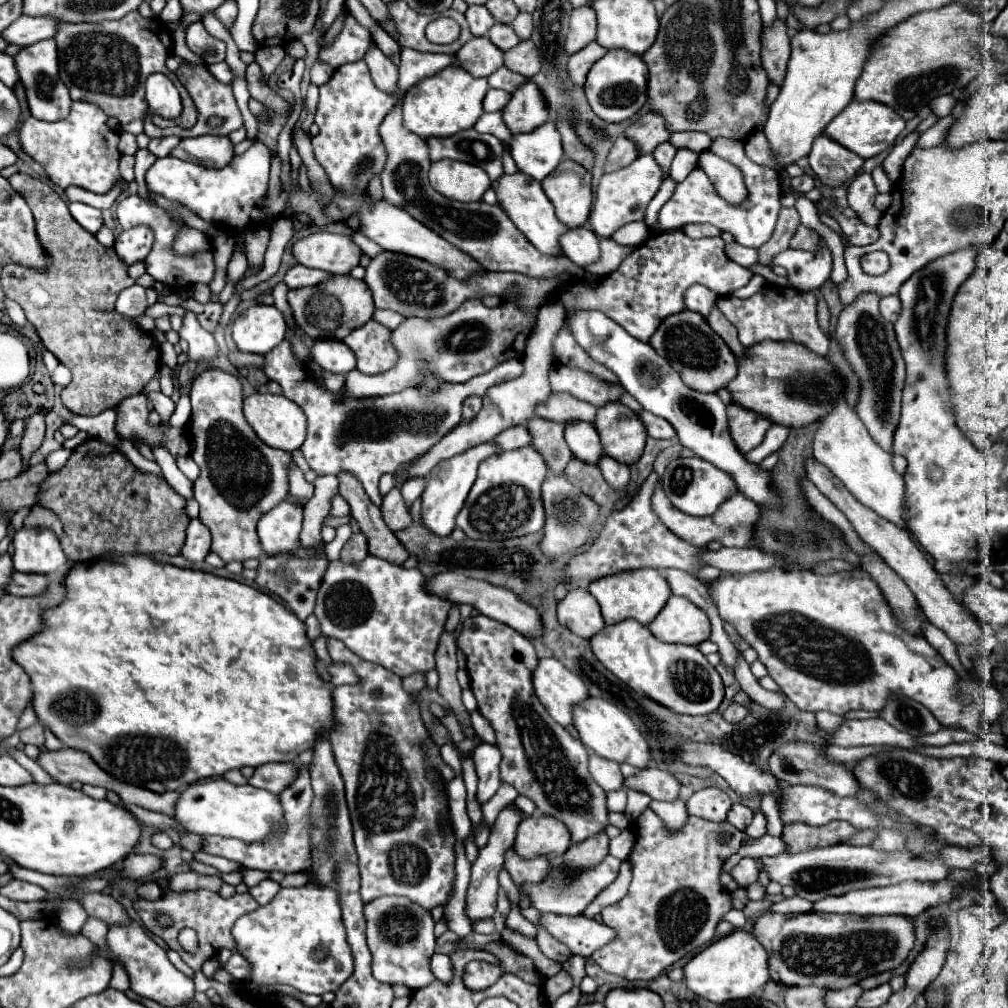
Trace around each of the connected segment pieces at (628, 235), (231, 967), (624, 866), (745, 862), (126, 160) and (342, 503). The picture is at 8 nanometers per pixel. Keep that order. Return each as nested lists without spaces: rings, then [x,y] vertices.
[[[629,223],[627,227],[621,227],[615,235],[615,241],[619,245],[641,245],[649,235],[649,227],[645,223]]]
[[[233,953],[233,955],[229,957],[229,961],[221,965],[221,969],[225,969],[225,971],[227,971],[233,979],[237,979],[237,981],[243,981],[243,979],[247,977],[247,971],[251,971],[251,969],[247,967],[247,961],[245,961],[239,953]]]
[[[625,859],[623,863],[621,863],[621,871],[619,871],[619,877],[603,891],[603,893],[599,893],[595,899],[593,899],[593,903],[585,909],[585,917],[589,917],[589,919],[593,919],[595,915],[599,915],[605,907],[609,907],[609,905],[613,905],[613,903],[617,903],[625,893],[627,893],[627,887],[629,887],[629,883],[631,883],[631,867],[629,867],[631,863],[629,863],[629,859]]]
[[[741,859],[739,865],[735,865],[730,871],[731,877],[735,881],[739,881],[739,887],[747,889],[749,885],[753,885],[759,877],[759,869],[757,869],[757,863],[753,859]]]
[[[127,155],[121,157],[119,169],[121,169],[121,177],[123,177],[123,179],[133,181],[133,165],[135,165],[135,159],[133,159],[133,157],[127,157]]]
[[[335,495],[335,497],[333,497],[333,501],[331,501],[331,505],[333,505],[331,515],[335,515],[335,517],[345,517],[345,515],[349,515],[349,513],[351,513],[349,503],[347,503],[341,495]]]

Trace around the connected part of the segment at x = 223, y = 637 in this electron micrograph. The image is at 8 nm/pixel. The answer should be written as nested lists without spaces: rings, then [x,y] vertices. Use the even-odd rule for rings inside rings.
[[[127,553],[127,555],[105,555],[101,559],[95,559],[95,561],[89,561],[87,565],[85,563],[75,563],[71,567],[71,571],[67,571],[67,577],[63,581],[63,587],[65,587],[65,599],[57,605],[57,607],[51,607],[51,611],[43,611],[41,613],[41,621],[43,621],[43,629],[35,635],[31,635],[27,641],[21,641],[13,651],[13,661],[17,665],[21,665],[25,669],[25,673],[29,675],[31,679],[31,689],[33,689],[33,711],[37,715],[37,721],[51,729],[53,735],[65,745],[65,747],[71,747],[71,749],[79,749],[79,751],[85,751],[103,771],[107,771],[109,775],[113,775],[115,779],[123,781],[123,783],[129,783],[129,785],[137,785],[137,787],[143,787],[143,789],[149,789],[153,793],[165,793],[165,791],[183,791],[187,785],[191,783],[197,783],[201,779],[209,779],[209,777],[219,777],[231,769],[241,769],[245,765],[249,767],[259,767],[263,763],[277,763],[277,761],[295,761],[297,755],[305,749],[311,749],[313,743],[315,743],[315,735],[319,735],[319,731],[333,731],[333,703],[331,703],[331,691],[333,687],[337,685],[351,685],[355,681],[355,671],[351,671],[351,667],[347,665],[331,665],[331,683],[323,683],[315,671],[315,651],[313,651],[313,645],[311,641],[307,639],[305,635],[305,625],[295,619],[295,615],[291,615],[291,611],[287,611],[287,607],[283,607],[279,601],[275,601],[273,597],[269,597],[267,593],[259,591],[259,589],[253,589],[245,583],[239,583],[235,579],[225,579],[225,577],[219,577],[219,575],[213,575],[213,573],[205,573],[205,571],[195,571],[195,569],[181,569],[181,567],[175,567],[171,563],[163,563],[163,561],[155,561],[151,555],[139,555],[139,553]]]

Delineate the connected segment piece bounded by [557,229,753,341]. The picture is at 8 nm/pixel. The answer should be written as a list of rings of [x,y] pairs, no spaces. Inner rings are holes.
[[[677,229],[651,237],[627,259],[623,259],[623,263],[613,273],[597,279],[593,285],[583,283],[581,277],[573,277],[557,291],[557,297],[565,307],[565,317],[581,309],[597,309],[619,323],[629,335],[637,337],[639,341],[649,341],[667,315],[685,309],[683,291],[687,291],[687,287],[693,283],[701,283],[717,295],[725,297],[731,291],[745,287],[751,277],[753,273],[747,267],[727,259],[721,237],[689,239]]]

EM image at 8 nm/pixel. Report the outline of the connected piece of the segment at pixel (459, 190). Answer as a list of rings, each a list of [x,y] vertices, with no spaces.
[[[449,159],[431,165],[429,181],[437,193],[455,201],[481,201],[491,185],[489,175],[481,167]]]

